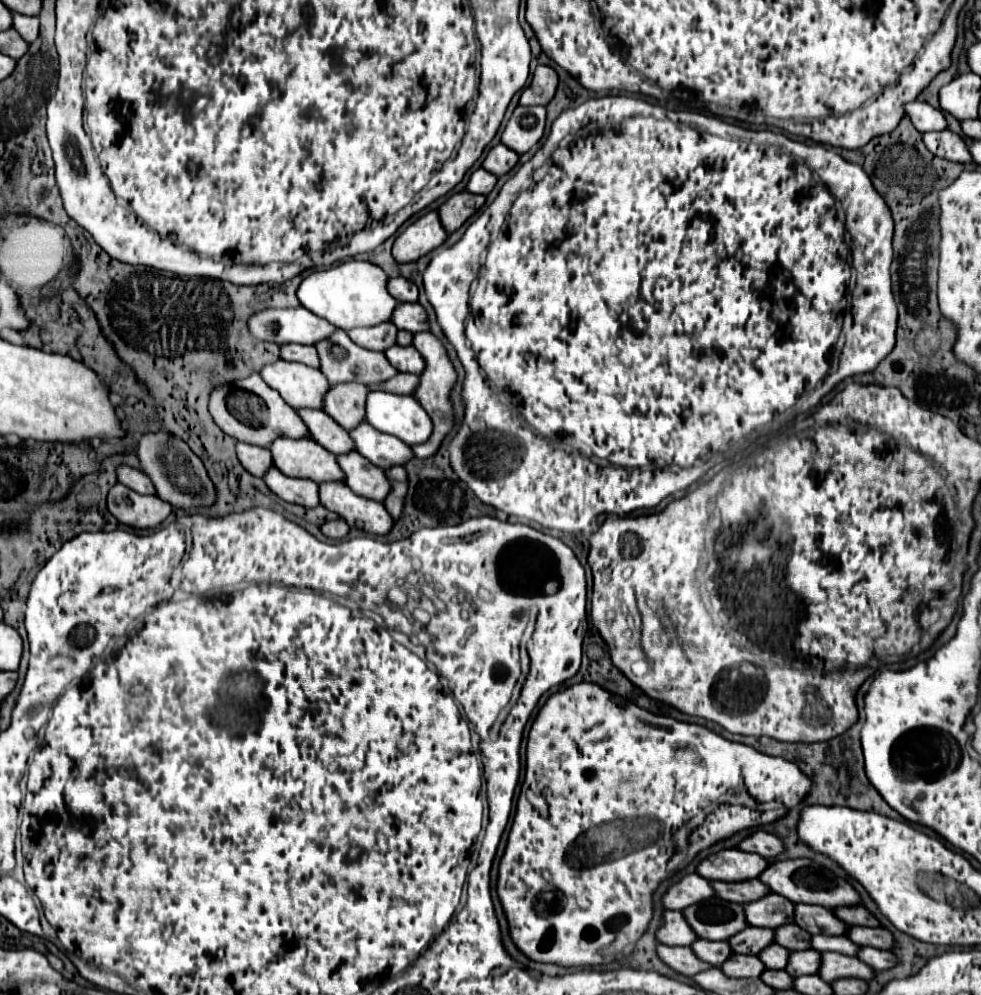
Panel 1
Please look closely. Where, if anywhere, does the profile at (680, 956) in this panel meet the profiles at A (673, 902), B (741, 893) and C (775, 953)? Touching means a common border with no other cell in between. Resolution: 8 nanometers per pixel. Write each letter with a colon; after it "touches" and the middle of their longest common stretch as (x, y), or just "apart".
A: apart
B: apart
C: apart

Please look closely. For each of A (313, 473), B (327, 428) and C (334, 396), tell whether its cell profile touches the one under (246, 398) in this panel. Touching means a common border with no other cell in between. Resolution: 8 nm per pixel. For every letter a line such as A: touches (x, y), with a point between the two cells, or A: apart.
A: touches (288, 437)
B: touches (304, 423)
C: apart

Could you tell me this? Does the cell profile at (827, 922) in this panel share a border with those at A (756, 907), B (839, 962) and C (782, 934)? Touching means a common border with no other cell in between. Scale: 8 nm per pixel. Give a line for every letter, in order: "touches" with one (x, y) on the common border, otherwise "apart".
A: touches (794, 913)
B: apart
C: touches (803, 928)

